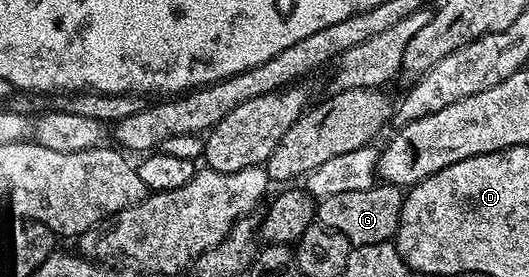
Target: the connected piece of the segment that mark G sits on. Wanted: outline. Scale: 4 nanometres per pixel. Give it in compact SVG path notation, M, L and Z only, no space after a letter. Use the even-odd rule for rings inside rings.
M375 183L369 191L343 191L340 195L327 195L316 202L316 224L335 231L349 240L350 246L370 245L393 241L401 222L401 209L405 197L398 186Z

